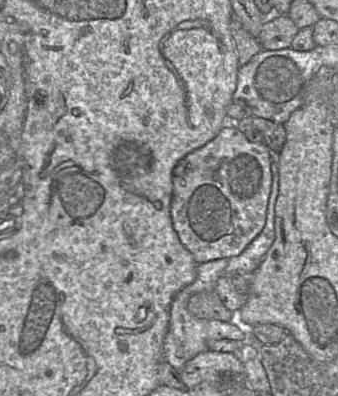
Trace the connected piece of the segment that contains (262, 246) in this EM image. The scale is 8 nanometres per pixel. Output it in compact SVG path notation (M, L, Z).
M273 153L271 172L272 186L265 226L261 233L240 254L229 258L225 274L232 271L244 271L245 274L253 275L275 240L275 203L279 194L279 166L278 155L273 155Z

